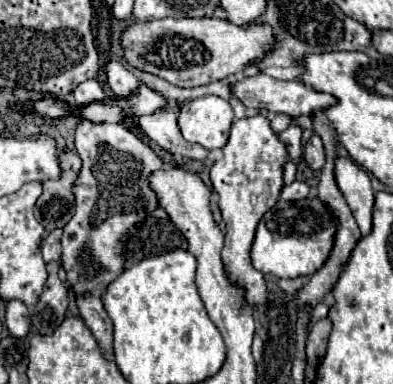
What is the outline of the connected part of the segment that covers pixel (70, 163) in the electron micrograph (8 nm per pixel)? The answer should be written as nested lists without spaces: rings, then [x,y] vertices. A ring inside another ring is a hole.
[[[70,150],[60,152],[62,160],[62,176],[54,182],[44,182],[44,192],[38,198],[38,206],[34,208],[36,220],[50,232],[54,228],[62,228],[74,214],[74,192],[72,186],[80,174],[82,160],[78,154]]]

